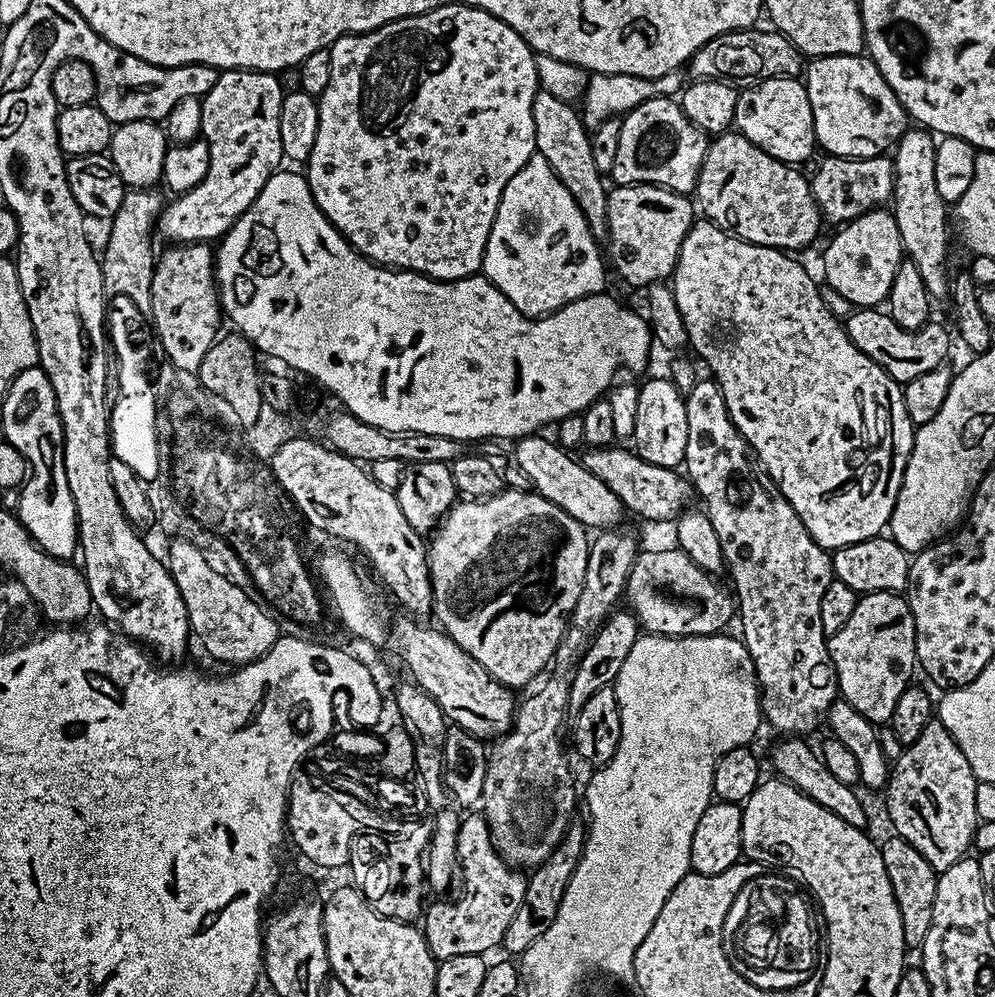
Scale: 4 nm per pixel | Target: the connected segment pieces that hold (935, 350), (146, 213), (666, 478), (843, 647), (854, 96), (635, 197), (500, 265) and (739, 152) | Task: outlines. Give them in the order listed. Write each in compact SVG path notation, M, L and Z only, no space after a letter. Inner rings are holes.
M879 307L856 308L846 317L846 327L850 342L854 342L854 346L866 354L866 358L882 366L884 373L897 382L913 380L918 378L918 374L941 367L952 348L953 337L950 332L948 337L942 325L929 322L911 332L898 326L898 322L894 322L894 318Z
M156 186L142 189L127 189L118 212L109 221L108 242L102 248L100 269L103 274L105 299L114 296L128 296L136 308L146 317L152 314L152 284L156 250L152 248L152 236L163 212L166 196Z
M589 447L588 453L582 456L582 463L590 474L602 478L602 482L606 482L606 486L618 494L629 513L633 512L644 520L671 521L689 507L688 499L693 499L694 489L687 475L674 468L654 466L637 456L635 451L628 449L627 452L624 448L616 447Z
M869 592L861 595L854 614L838 634L827 637L828 653L836 668L839 695L858 714L873 724L891 721L896 713L898 698L910 686L912 671L917 671L916 631L914 618L903 595L894 592Z
M867 55L818 56L809 59L802 76L804 89L810 98L810 110L814 110L814 134L816 143L830 156L846 158L870 158L887 153L910 127L910 117L898 102L894 90L882 78L878 66Z
M621 184L608 193L606 256L610 268L640 290L667 281L676 268L686 234L692 229L694 204L683 192L653 184Z
M533 154L522 166L522 170L518 170L518 174L506 182L506 190L502 190L490 238L486 242L482 272L491 284L506 294L506 298L510 298L510 302L514 302L521 314L529 318L547 316L570 302L581 300L583 296L595 296L605 291L606 260L601 245L599 248L596 244L599 244L597 237L593 236L570 190L566 190L546 158Z
M729 130L709 143L694 196L707 219L741 240L781 250L804 248L815 242L822 217L809 177L800 171L766 154L739 132Z

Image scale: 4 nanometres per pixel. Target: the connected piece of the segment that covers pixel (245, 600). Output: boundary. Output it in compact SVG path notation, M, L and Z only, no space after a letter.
M173 539L169 544L168 556L166 555L168 573L178 586L178 594L182 594L182 602L186 602L186 614L191 635L195 639L197 636L201 646L214 659L221 660L224 664L239 666L249 664L260 656L264 656L266 650L270 650L270 646L274 646L274 642L282 635L282 629L276 625L277 617L259 599L252 600L253 593L240 588L237 581L233 580L231 576L223 576L214 570L214 566L210 562L206 562L203 549L184 540Z

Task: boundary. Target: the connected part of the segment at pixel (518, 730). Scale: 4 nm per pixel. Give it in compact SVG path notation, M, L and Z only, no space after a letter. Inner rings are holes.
M613 526L595 533L586 558L586 578L582 578L582 594L578 594L578 602L574 602L568 631L565 632L563 640L556 648L554 663L547 673L548 681L537 692L532 692L525 700L519 701L512 718L511 728L491 745L488 752L482 815L488 823L492 843L496 845L500 855L520 870L540 867L546 858L550 858L553 850L563 842L569 826L574 823L572 811L576 808L576 800L578 804L578 788L572 785L572 772L568 769L568 756L564 753L564 740L560 737L560 731L563 728L565 731L566 721L570 716L568 699L570 698L570 682L574 682L574 670L578 670L578 662L582 662L582 654L586 654L590 642L596 636L596 631L612 615L619 605L616 603L619 600L621 603L628 587L630 570L638 555L635 534L623 532L622 529L623 527Z

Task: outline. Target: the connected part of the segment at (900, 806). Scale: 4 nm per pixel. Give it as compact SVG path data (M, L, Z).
M939 718L929 720L928 725L916 736L916 741L901 752L904 753L891 765L886 785L891 831L910 842L910 846L914 846L914 850L918 850L918 854L922 854L922 858L926 858L926 862L930 862L932 869L939 874L954 866L954 862L965 859L973 847L972 839L978 823L974 810L974 790L978 781L966 754L962 754L958 742L950 730L942 726Z

